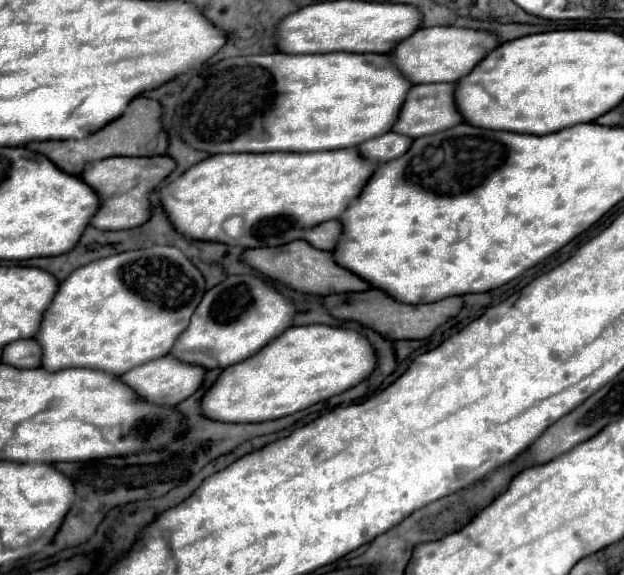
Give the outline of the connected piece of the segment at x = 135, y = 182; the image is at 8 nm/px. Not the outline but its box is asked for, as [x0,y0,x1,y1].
[82,155,176,231]

